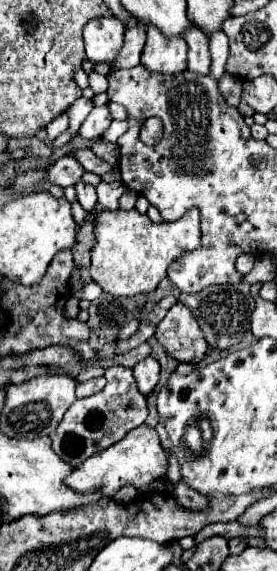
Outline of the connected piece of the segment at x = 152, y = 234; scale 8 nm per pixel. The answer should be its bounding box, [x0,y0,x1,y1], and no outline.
[91,208,201,296]

